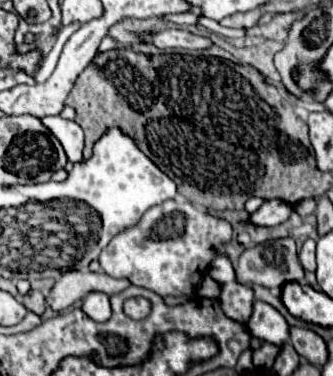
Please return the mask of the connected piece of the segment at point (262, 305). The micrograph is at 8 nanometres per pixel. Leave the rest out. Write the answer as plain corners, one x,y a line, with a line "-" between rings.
255,301
253,315
247,323
249,333
261,341
281,345
289,341
289,325
285,317
265,301

